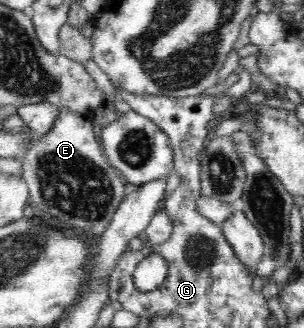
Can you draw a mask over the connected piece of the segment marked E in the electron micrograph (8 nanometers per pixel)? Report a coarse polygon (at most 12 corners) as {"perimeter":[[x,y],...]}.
{"perimeter":[[89,117],[22,156],[28,203],[101,237],[126,193]]}

